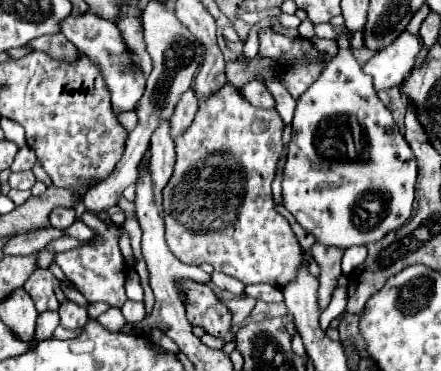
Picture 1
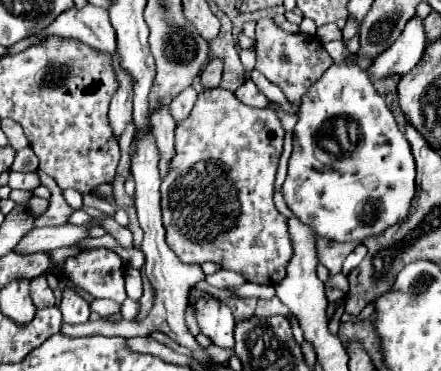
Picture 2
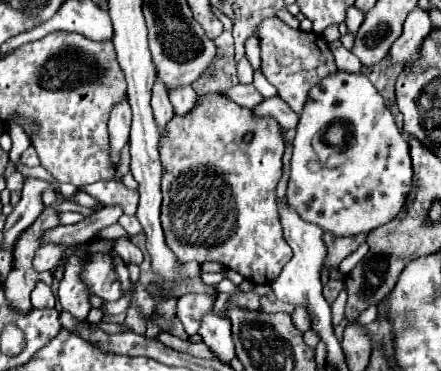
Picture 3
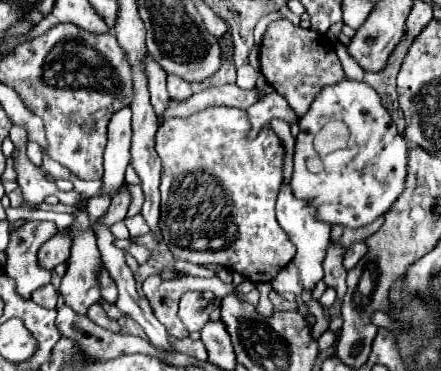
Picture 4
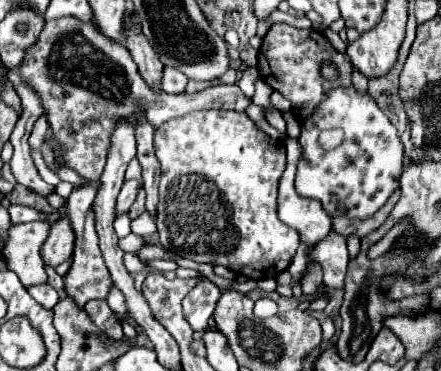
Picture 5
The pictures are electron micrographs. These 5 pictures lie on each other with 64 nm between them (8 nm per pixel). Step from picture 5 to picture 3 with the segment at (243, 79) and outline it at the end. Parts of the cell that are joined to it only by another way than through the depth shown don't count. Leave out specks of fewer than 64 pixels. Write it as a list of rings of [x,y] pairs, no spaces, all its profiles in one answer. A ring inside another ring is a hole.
[[[244,56],[240,62],[238,62],[238,78],[242,84],[250,84],[252,82],[252,74],[254,74],[254,68],[250,64],[250,60]]]

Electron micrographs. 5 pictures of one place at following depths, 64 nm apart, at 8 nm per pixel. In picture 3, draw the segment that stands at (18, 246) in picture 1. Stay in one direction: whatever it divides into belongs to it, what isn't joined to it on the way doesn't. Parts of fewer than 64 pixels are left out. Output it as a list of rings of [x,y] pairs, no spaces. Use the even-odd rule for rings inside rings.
[[[104,206],[102,210],[94,212],[92,216],[84,218],[78,224],[72,224],[72,226],[60,224],[60,226],[44,232],[40,236],[40,242],[42,244],[66,244],[66,248],[78,246],[78,244],[94,240],[104,226],[116,224],[116,220],[120,216],[122,216],[122,208],[120,206]]]

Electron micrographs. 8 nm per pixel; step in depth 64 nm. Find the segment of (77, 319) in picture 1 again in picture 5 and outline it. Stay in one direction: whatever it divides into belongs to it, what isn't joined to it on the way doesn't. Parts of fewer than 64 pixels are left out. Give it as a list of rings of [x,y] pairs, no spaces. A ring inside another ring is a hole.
[[[90,182],[84,184],[80,188],[74,188],[74,192],[70,194],[68,202],[66,202],[66,214],[70,218],[72,230],[74,230],[74,254],[72,254],[72,266],[68,270],[68,274],[64,276],[64,290],[68,296],[72,296],[72,300],[76,300],[76,304],[80,304],[80,308],[86,306],[86,302],[96,300],[96,298],[106,298],[112,280],[110,274],[106,270],[106,264],[102,260],[102,252],[98,248],[98,236],[96,236],[96,228],[94,228],[94,212],[92,212],[92,200],[96,196],[98,190],[98,182]]]

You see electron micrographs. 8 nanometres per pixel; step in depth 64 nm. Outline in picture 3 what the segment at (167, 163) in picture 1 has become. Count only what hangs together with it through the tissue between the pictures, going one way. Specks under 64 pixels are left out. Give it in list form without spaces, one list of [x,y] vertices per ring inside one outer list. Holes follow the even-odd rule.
[[[156,78],[154,88],[152,88],[152,112],[154,112],[156,124],[160,128],[160,134],[164,136],[164,128],[168,126],[168,120],[172,120],[174,112],[172,112],[172,104],[168,100],[166,88],[164,88],[164,84],[158,78]]]

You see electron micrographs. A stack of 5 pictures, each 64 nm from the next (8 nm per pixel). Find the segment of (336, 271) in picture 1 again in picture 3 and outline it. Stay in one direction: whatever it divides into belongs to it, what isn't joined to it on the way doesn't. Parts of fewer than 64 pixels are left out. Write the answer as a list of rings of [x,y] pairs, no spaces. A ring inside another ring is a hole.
[[[326,234],[324,236],[324,244],[326,244],[326,248],[328,248],[328,256],[326,256],[326,268],[338,268],[340,266],[340,262],[348,256],[348,254],[352,254],[362,242],[364,242],[364,238],[366,238],[366,234],[360,234],[360,236],[356,236],[356,238],[352,238],[352,236],[348,236],[348,238],[338,238],[338,236],[334,236],[334,234]]]

